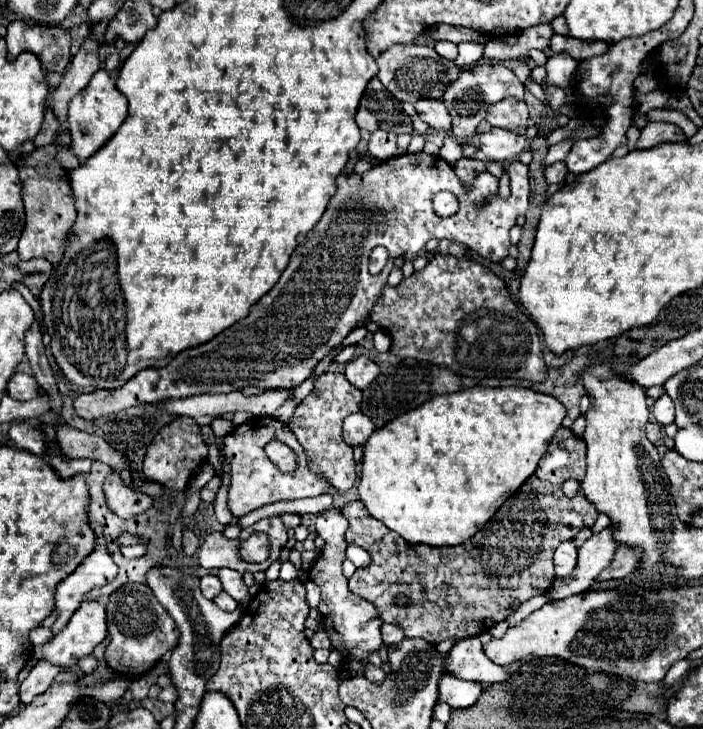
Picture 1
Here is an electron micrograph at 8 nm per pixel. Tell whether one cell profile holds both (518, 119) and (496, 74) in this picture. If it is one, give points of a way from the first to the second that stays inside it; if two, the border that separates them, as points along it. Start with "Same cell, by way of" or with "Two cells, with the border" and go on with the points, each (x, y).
Two cells, with the border (486, 121), (487, 111), (490, 106), (496, 105), (498, 102), (504, 101), (506, 98), (515, 98), (524, 101)

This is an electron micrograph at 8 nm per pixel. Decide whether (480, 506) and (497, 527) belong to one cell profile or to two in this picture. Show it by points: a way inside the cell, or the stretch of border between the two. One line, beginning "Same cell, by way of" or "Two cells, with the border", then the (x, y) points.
Two cells, with the border (460, 544), (466, 542), (478, 530), (481, 530), (482, 526), (490, 521), (490, 518), (494, 516), (498, 508), (517, 489)

